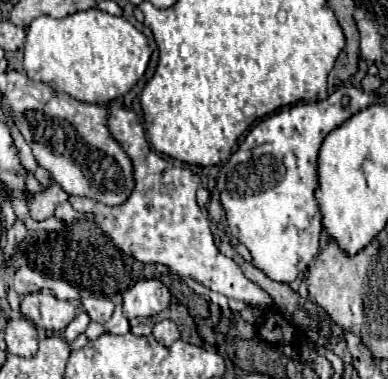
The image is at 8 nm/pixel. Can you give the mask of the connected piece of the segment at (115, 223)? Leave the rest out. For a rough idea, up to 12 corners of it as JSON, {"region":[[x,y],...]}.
{"region":[[132,108],[106,126],[132,162],[120,206],[70,196],[120,252],[228,298],[272,304],[216,248],[200,176],[148,146]]}

